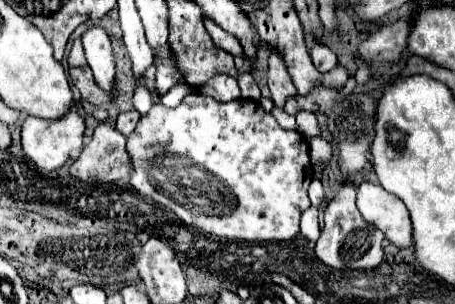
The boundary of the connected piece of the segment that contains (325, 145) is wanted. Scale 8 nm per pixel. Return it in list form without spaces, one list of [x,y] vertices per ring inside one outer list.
[[[314,137],[308,143],[310,143],[310,159],[312,159],[312,165],[322,163],[322,169],[326,169],[328,163],[330,163],[330,159],[332,159],[332,155],[334,155],[332,145],[324,137]]]

